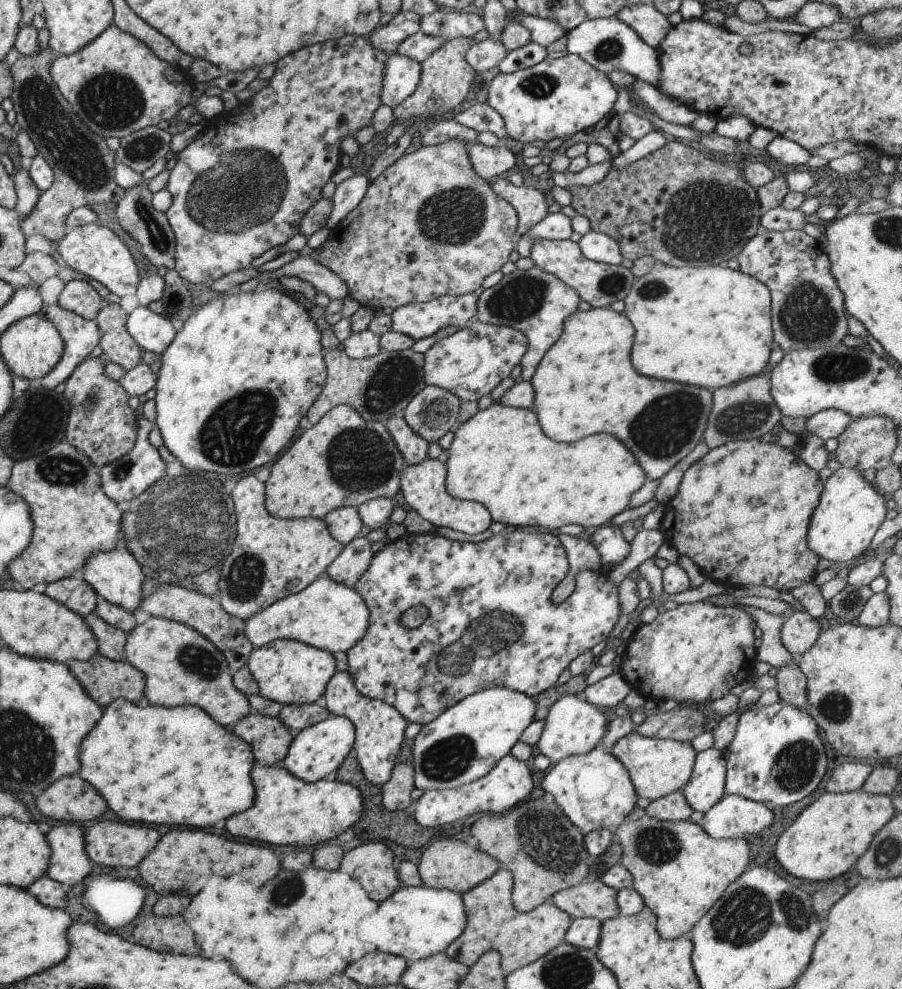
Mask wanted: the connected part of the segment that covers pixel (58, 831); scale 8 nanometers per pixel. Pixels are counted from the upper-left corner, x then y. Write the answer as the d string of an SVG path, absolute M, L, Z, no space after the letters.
M74 823L45 828L50 859L45 876L68 887L83 884L91 874L92 862L85 852L84 832Z

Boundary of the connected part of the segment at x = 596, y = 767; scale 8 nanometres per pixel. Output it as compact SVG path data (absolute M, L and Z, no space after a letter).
M597 745L586 755L575 755L552 764L540 782L546 797L553 800L561 812L583 835L601 829L613 832L633 810L638 796L626 768L610 753Z

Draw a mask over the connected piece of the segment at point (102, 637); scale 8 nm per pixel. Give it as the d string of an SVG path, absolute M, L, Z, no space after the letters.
M93 612L82 619L88 624L88 627L95 635L99 654L112 661L125 661L124 646L128 637L126 632L114 626L109 626L106 622L95 616Z

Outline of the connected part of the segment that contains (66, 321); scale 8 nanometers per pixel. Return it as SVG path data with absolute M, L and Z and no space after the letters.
M59 305L42 306L40 311L43 317L53 323L63 341L61 358L38 383L44 389L53 390L57 384L69 378L81 361L88 358L101 338L101 332L94 320L81 318Z

